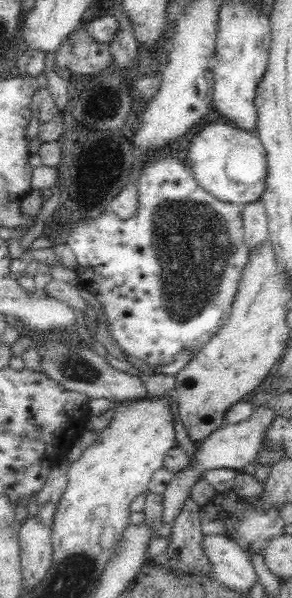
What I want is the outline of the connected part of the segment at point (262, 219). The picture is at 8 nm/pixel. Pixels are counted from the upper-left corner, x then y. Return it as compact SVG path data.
M261 199L244 204L242 210L244 240L252 251L268 238L268 217Z

